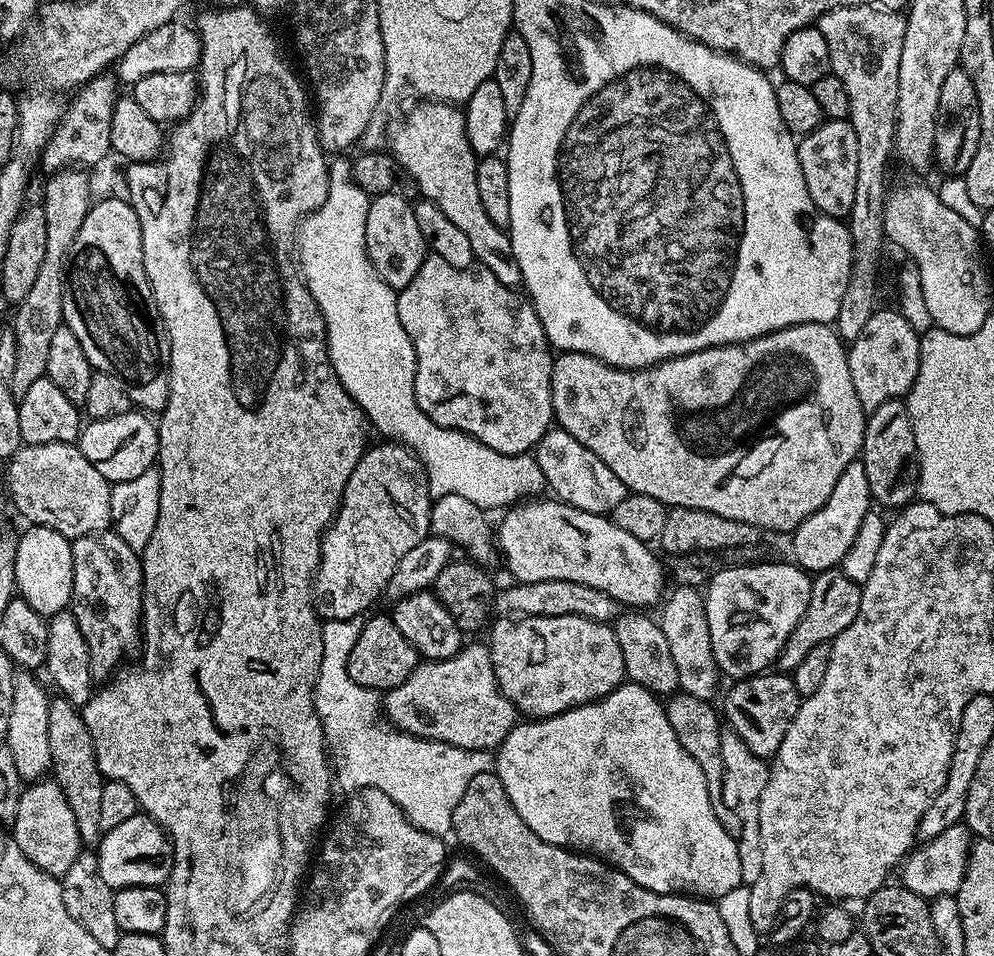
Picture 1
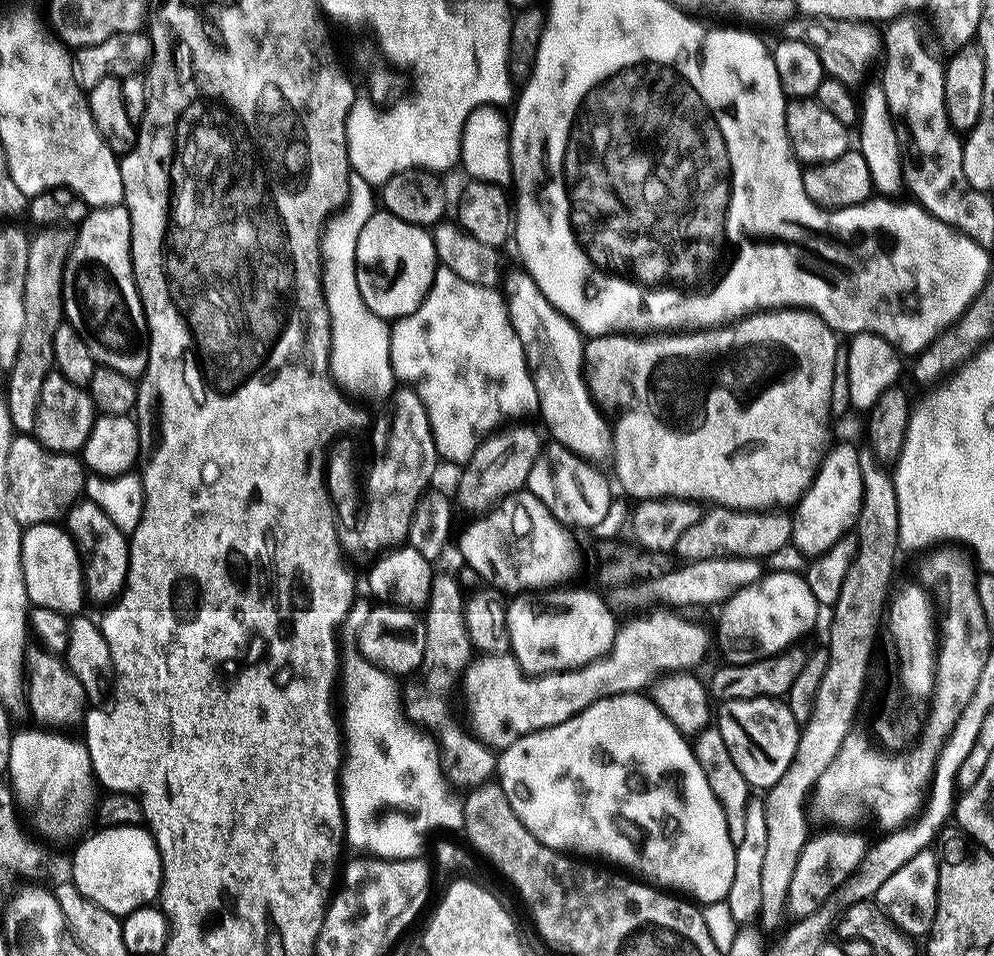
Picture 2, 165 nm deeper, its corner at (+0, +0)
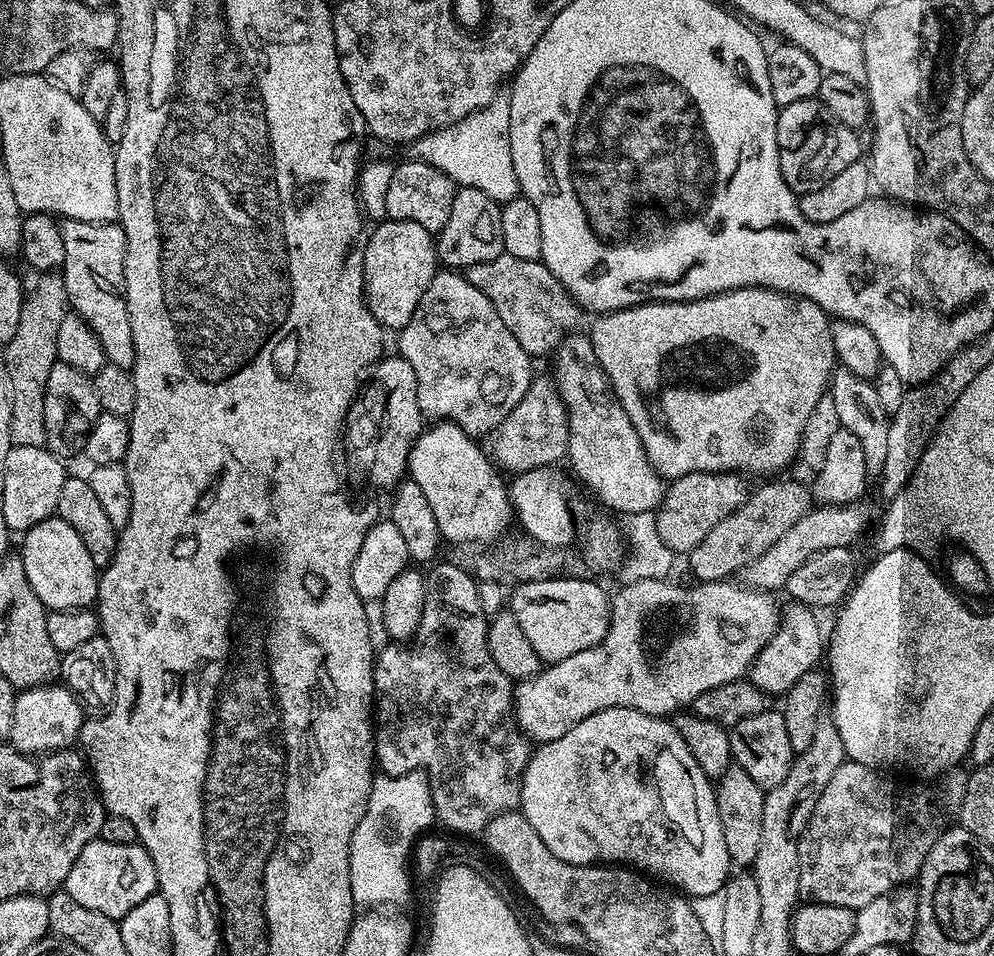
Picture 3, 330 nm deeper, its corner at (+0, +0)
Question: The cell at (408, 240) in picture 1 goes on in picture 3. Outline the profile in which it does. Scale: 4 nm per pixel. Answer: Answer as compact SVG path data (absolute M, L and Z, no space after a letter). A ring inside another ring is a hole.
M386 219L377 223L376 228L367 233L364 246L364 303L368 305L370 314L385 330L405 328L414 318L414 310L426 294L426 286L430 286L438 271L438 253L433 233L422 230L418 222L402 222L401 220Z

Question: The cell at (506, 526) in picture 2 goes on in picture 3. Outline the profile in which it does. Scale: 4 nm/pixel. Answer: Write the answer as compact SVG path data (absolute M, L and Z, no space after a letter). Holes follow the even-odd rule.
M436 422L425 427L410 450L407 475L422 486L434 518L438 518L440 535L452 546L470 540L496 541L514 520L509 485L499 476L489 453L476 444L456 424Z

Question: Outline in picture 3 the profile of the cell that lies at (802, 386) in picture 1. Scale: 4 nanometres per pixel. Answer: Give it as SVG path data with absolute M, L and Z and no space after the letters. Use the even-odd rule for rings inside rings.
M735 288L729 292L719 292L717 296L704 296L700 300L657 300L651 304L636 304L633 308L623 308L617 312L606 312L593 320L596 321L592 324L590 335L594 354L612 384L618 402L622 402L626 414L630 414L630 422L634 422L634 430L638 430L638 438L642 438L642 446L650 462L664 478L695 472L757 472L764 476L760 478L783 473L780 471L797 459L806 420L818 400L827 393L832 370L838 364L828 313L823 312L814 302L800 296L789 296L786 292L776 292L773 288Z

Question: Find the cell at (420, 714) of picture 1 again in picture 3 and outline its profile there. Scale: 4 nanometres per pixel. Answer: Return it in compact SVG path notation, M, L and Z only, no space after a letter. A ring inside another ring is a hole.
M667 579L646 580L620 586L610 600L612 620L602 642L562 662L549 664L515 685L516 722L529 741L549 744L578 722L607 708L633 708L647 716L671 717L691 706L698 694L741 679L780 625L782 608L776 605L777 597L760 588L749 588L740 582L696 582L693 588L670 583Z

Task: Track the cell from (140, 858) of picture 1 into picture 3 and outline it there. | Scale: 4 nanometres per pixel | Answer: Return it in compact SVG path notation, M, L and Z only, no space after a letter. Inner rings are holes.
M97 838L78 854L78 862L74 862L74 870L70 870L63 891L68 892L74 902L86 906L86 910L98 910L98 914L106 914L119 922L157 888L154 862L143 844L119 844Z

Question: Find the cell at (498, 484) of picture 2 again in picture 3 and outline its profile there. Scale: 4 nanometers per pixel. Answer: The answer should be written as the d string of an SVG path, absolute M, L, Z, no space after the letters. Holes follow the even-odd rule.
M537 375L522 396L519 402L508 412L507 418L503 420L496 431L494 450L492 456L495 463L501 469L508 469L512 474L538 469L542 466L555 465L554 462L563 461L567 457L569 444L569 416L568 408L556 388L555 381L548 375Z

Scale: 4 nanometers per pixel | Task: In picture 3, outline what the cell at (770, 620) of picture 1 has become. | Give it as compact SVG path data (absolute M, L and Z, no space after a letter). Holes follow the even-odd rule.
M792 602L789 605L783 609L774 638L770 638L750 669L750 683L772 698L783 697L802 674L821 663L826 652L826 640L823 635L820 637L820 624L816 621L817 613L806 604Z

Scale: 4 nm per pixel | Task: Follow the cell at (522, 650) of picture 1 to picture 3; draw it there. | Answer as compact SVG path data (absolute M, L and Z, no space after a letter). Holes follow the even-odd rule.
M587 578L559 579L548 581L526 581L518 584L510 592L510 611L518 618L522 634L526 634L536 653L545 665L557 664L582 650L590 650L602 642L608 633L608 623L612 620L612 606L609 593L604 593L598 585Z

